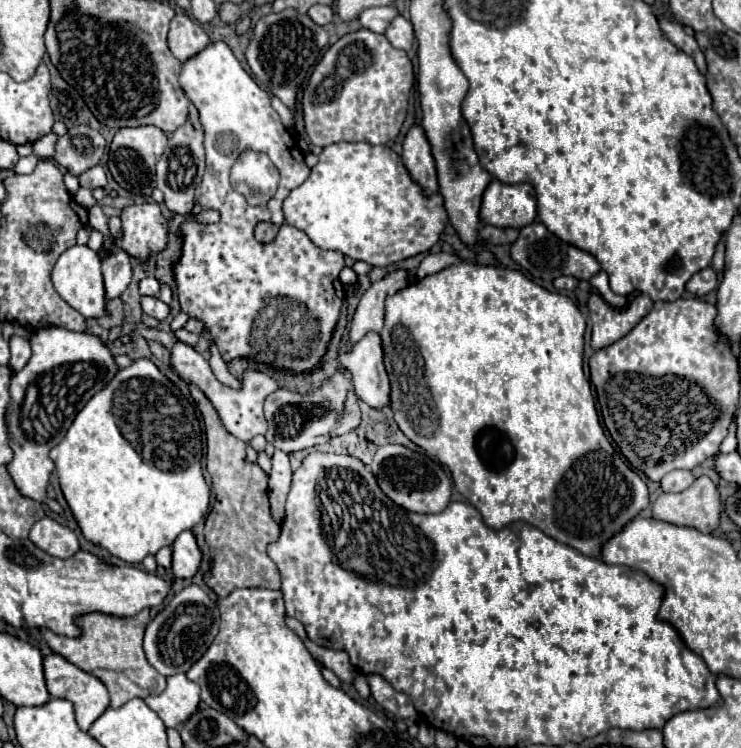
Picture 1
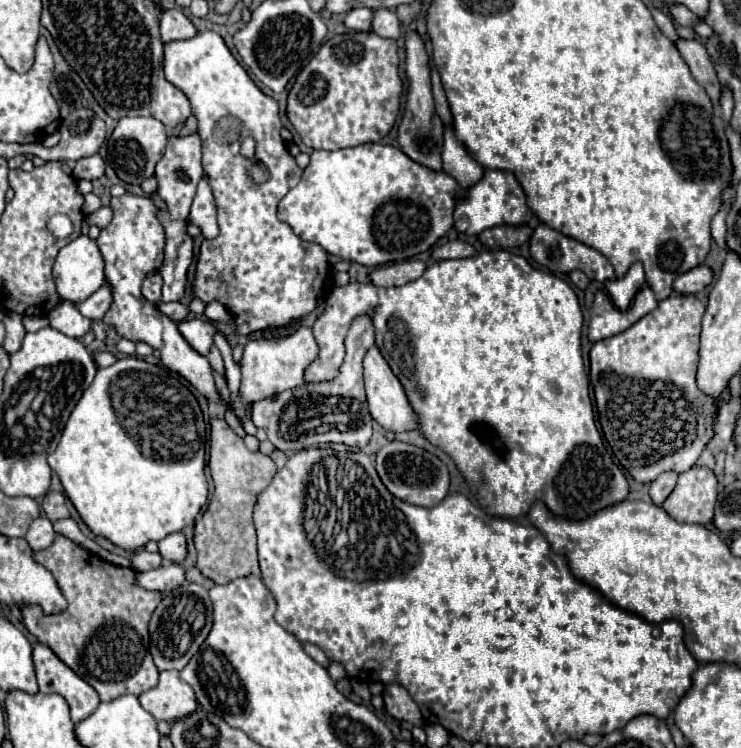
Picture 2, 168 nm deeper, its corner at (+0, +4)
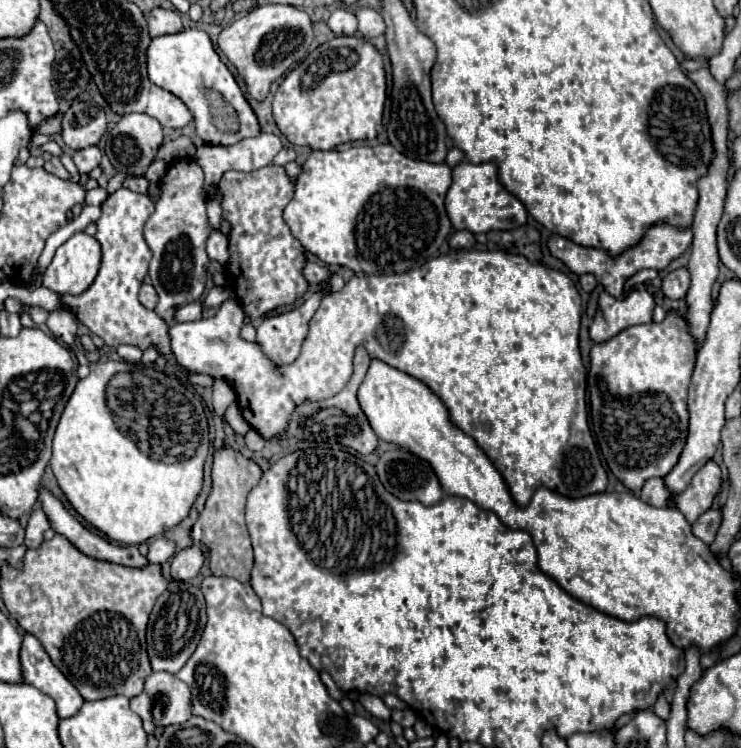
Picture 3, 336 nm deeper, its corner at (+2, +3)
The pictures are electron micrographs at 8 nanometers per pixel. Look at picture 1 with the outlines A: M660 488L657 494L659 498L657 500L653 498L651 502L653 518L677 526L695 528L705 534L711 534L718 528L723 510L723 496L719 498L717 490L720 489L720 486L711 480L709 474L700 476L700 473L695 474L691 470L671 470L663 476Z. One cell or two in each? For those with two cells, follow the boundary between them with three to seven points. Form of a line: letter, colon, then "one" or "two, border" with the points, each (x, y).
A: two, border (697, 474), (685, 489), (675, 492), (659, 492)

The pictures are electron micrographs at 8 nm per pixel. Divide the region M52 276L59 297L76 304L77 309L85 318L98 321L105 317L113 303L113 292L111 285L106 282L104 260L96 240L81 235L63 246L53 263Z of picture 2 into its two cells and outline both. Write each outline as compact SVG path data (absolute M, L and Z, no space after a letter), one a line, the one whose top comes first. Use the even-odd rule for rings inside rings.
M81 235L76 240L63 246L56 256L55 263L53 263L52 276L62 300L73 302L76 305L87 300L106 282L104 260L99 247L97 247L96 240Z
M105 282L103 286L100 286L99 290L96 290L87 300L77 303L76 307L85 318L98 321L105 317L111 303L113 303L113 292L111 285Z

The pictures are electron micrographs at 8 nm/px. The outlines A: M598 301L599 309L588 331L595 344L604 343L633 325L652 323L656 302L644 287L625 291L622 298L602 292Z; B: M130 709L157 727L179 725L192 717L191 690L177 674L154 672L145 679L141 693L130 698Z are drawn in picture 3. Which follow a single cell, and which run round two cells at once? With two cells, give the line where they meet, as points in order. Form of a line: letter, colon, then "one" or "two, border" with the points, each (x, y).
A: one
B: one

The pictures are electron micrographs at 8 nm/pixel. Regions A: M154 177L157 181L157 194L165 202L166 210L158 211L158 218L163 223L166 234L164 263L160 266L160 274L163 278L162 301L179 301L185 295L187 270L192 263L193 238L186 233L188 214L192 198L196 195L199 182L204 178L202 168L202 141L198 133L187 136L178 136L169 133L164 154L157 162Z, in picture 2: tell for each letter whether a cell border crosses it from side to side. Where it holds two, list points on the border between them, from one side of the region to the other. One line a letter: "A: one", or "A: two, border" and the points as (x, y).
A: one

